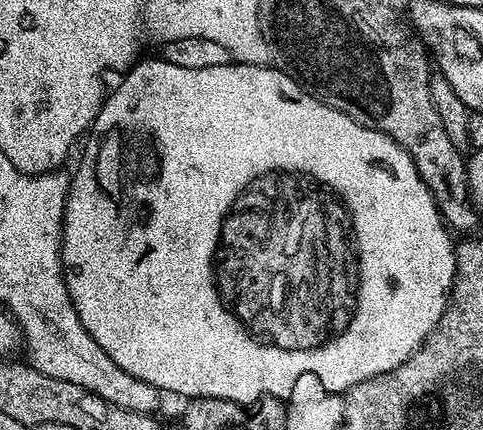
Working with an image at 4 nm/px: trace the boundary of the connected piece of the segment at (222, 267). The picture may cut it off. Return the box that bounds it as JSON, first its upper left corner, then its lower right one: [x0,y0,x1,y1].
[61,57,456,405]

